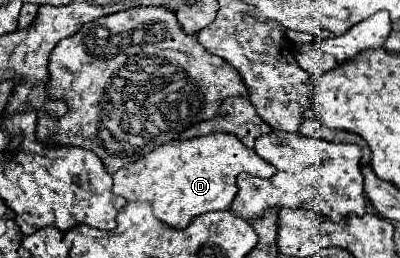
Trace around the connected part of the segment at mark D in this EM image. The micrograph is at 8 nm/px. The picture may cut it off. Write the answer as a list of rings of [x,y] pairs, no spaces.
[[[218,132],[218,134],[206,134],[198,138],[188,138],[188,140],[172,140],[156,146],[152,152],[142,156],[140,160],[120,168],[114,174],[114,194],[124,196],[128,202],[132,200],[146,200],[152,204],[154,214],[170,224],[172,228],[186,228],[194,216],[212,212],[212,210],[226,210],[234,196],[236,196],[236,176],[240,172],[248,172],[260,178],[272,178],[276,174],[274,166],[270,166],[266,160],[262,160],[252,148],[246,148],[234,134]]]

